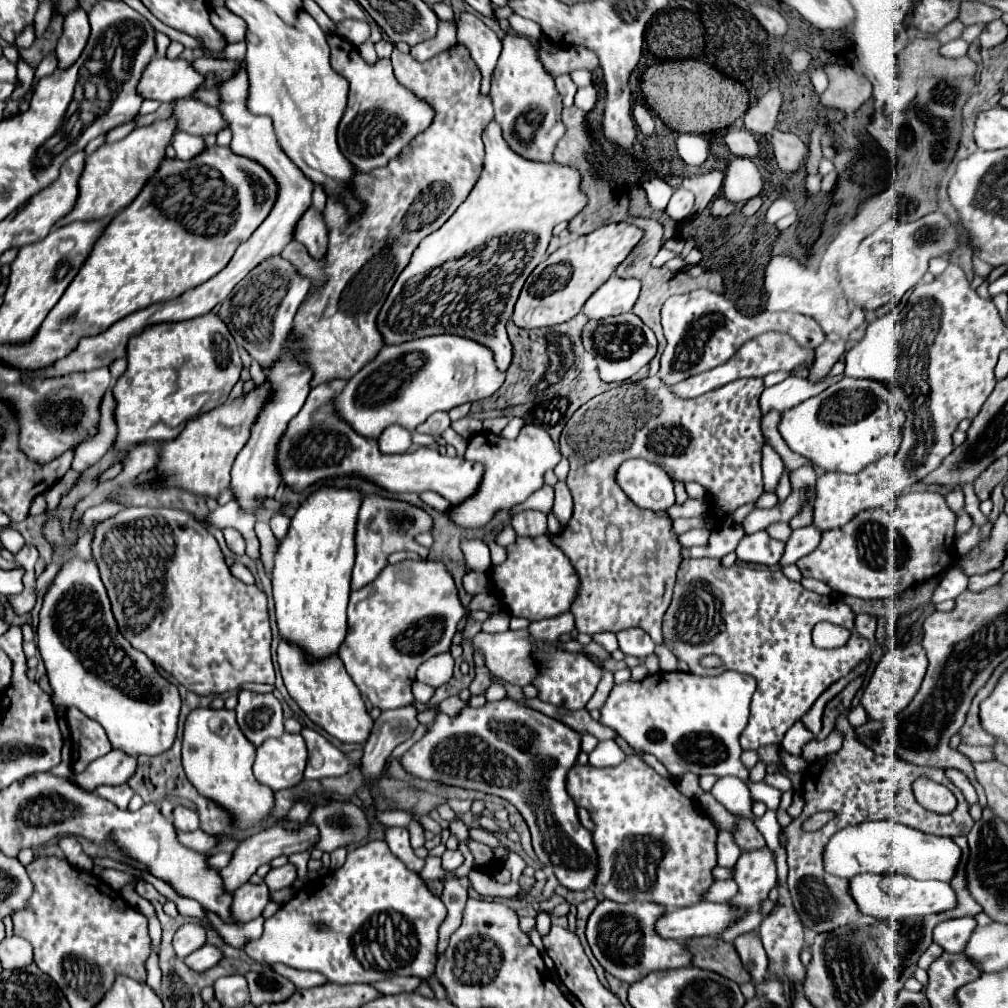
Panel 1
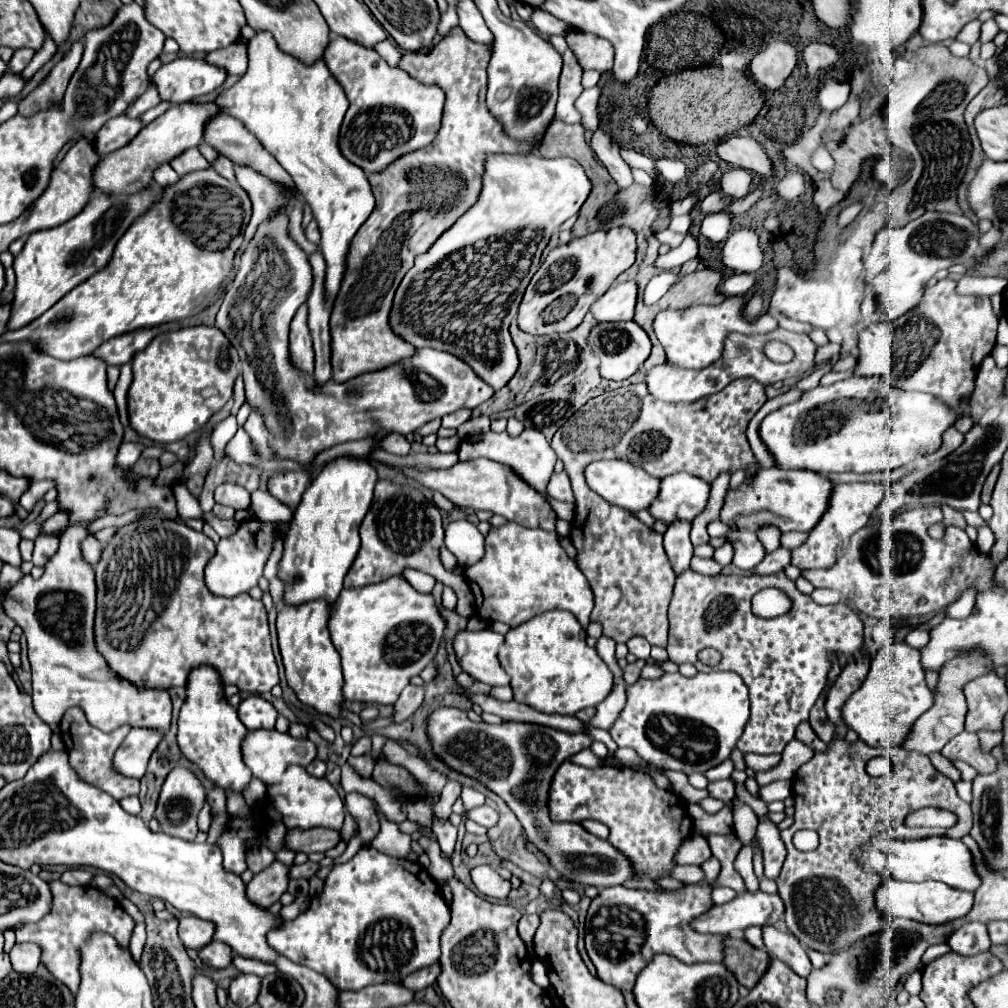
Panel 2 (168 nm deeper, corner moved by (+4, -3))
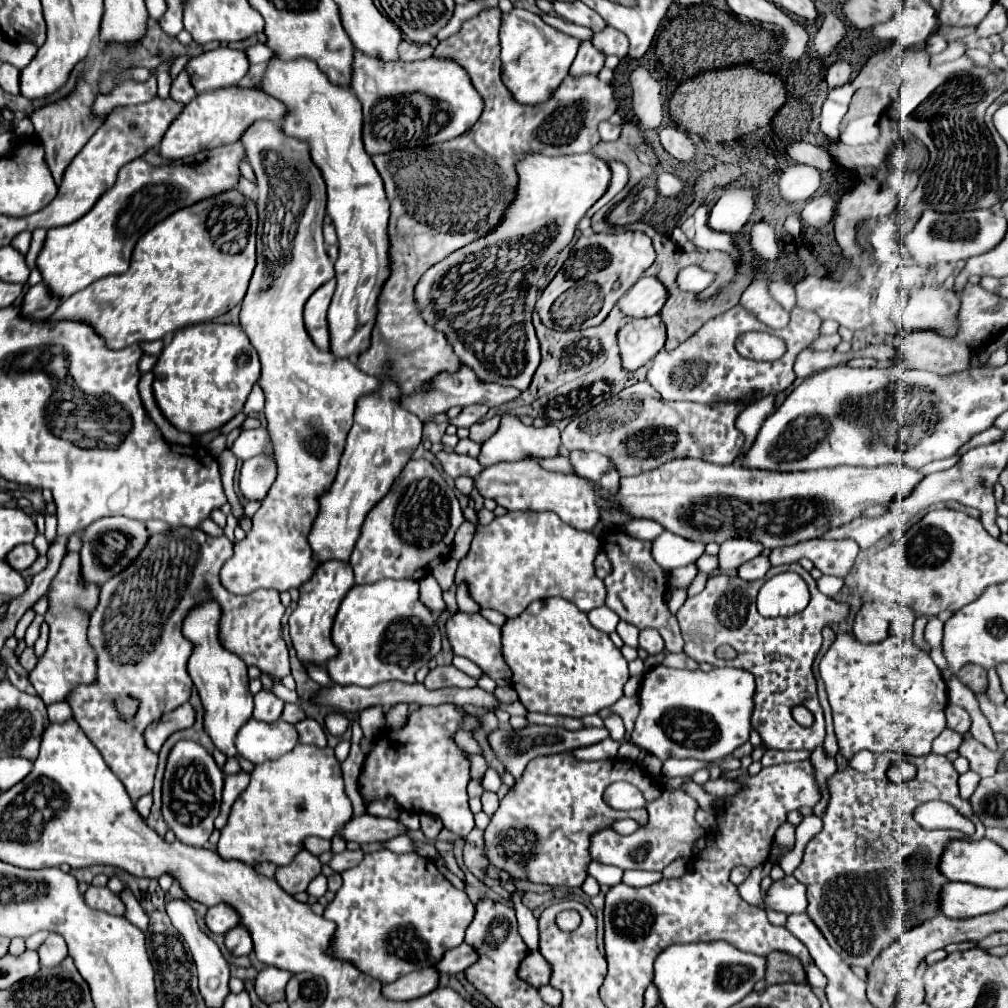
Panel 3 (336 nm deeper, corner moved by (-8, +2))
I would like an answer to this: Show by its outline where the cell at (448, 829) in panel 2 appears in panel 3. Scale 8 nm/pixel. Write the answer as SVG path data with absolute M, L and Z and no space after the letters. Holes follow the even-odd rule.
M437 705L417 707L403 729L377 735L359 775L361 797L365 801L395 797L405 811L435 815L443 821L445 829L459 837L467 837L475 823L467 805L469 761L453 741L453 733L459 727L471 731L477 727L477 721L463 717L457 705Z

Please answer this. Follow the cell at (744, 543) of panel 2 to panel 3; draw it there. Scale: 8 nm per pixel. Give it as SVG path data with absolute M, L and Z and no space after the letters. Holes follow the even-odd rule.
M733 537L733 539L727 539L719 549L719 567L737 569L761 553L763 553L763 545L757 545L751 539Z

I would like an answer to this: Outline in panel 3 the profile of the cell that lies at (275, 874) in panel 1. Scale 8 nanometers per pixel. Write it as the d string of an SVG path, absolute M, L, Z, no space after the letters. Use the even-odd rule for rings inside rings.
M345 849L343 853L331 857L329 867L331 867L333 871L337 871L337 873L343 873L343 871L355 867L361 859L363 859L363 851L361 851L361 849L359 849L359 851L347 851L347 849Z

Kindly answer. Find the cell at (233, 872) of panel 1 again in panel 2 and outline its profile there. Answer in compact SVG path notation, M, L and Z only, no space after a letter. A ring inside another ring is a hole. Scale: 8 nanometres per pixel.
M309 828L309 830L291 830L287 832L285 846L295 848L297 852L325 852L335 848L341 842L341 832L333 832L329 828Z

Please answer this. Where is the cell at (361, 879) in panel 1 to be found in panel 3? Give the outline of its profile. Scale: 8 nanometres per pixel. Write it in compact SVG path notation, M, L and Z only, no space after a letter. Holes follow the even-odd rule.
M387 849L373 851L367 853L357 867L351 867L343 873L341 889L325 907L323 917L337 925L327 953L333 955L333 959L353 963L359 971L379 979L381 983L391 983L411 971L437 965L447 949L461 945L465 927L469 927L473 919L473 911L475 907L467 893L455 889L437 869L433 859L421 857L417 853L397 855Z

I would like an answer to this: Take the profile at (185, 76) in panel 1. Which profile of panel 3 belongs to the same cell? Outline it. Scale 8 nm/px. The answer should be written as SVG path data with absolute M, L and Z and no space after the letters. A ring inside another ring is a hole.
M217 47L193 57L187 63L191 85L197 93L215 91L237 85L249 69L249 61L243 51L231 47Z

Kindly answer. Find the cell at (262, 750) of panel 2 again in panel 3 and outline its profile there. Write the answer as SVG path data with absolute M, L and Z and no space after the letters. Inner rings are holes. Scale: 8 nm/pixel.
M249 719L235 739L239 755L253 763L279 759L287 751L293 751L297 743L299 735L291 723L261 723L255 719Z

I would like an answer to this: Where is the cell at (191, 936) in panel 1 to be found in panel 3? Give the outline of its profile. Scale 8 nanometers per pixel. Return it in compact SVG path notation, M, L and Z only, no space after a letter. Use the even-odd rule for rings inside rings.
M219 903L217 907L211 907L205 915L205 925L211 933L225 935L233 927L237 927L237 913L231 907L225 907L225 903Z

